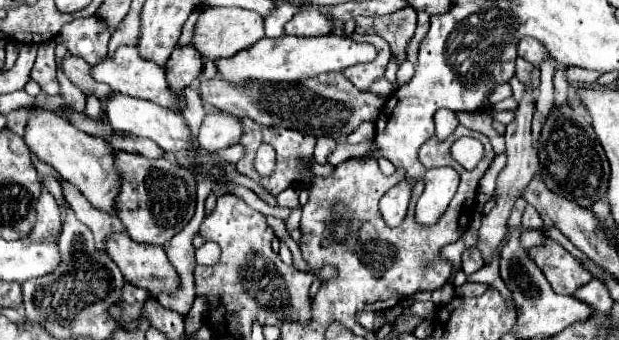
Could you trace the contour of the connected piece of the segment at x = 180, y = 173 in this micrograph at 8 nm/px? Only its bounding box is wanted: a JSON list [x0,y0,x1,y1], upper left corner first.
[115,152,197,246]

